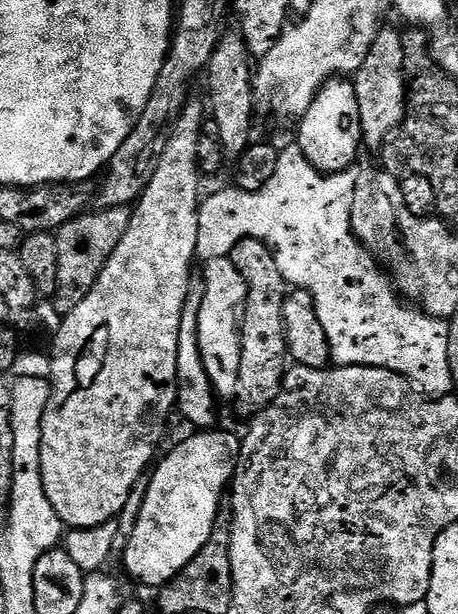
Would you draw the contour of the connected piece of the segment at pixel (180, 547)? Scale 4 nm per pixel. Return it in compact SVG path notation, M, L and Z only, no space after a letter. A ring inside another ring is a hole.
M195 431L193 433L195 436L180 441L166 457L163 455L153 471L149 473L144 502L140 506L136 526L125 544L127 574L135 576L140 583L147 584L151 590L161 588L177 572L184 570L184 566L188 566L188 562L192 562L192 558L200 554L204 542L208 542L212 534L218 510L223 507L224 497L234 479L234 471L240 463L237 438L230 432L218 431Z

